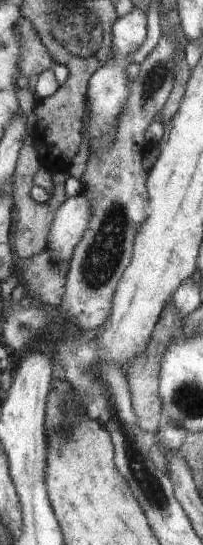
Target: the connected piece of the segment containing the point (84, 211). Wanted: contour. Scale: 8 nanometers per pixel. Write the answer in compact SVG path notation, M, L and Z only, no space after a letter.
M82 189L74 197L67 197L55 211L46 243L58 264L71 261L73 251L82 239L92 214L90 198Z

